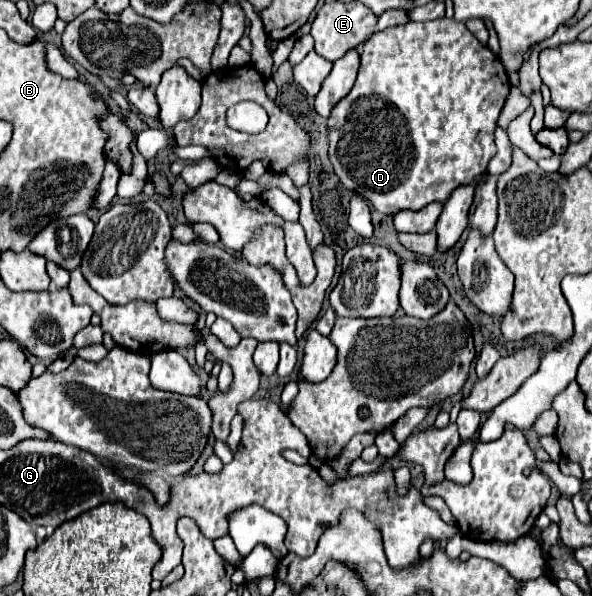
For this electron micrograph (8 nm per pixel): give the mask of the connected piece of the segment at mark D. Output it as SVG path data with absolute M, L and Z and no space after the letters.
M440 18L434 22L420 22L420 24L408 22L404 26L392 26L382 32L376 32L362 46L360 72L358 72L354 88L350 90L350 94L344 100L340 100L340 104L336 104L336 108L332 110L332 114L328 118L330 162L334 166L334 172L348 190L354 190L356 194L366 198L378 212L382 212L386 216L388 214L394 216L400 210L420 210L430 202L446 202L448 196L452 194L452 190L456 190L462 184L472 184L478 176L482 176L486 172L490 158L496 154L494 130L498 124L500 110L508 98L508 92L510 92L510 82L508 82L508 74L506 74L500 58L496 58L496 54L488 46L480 44L478 38L464 26L464 22Z

